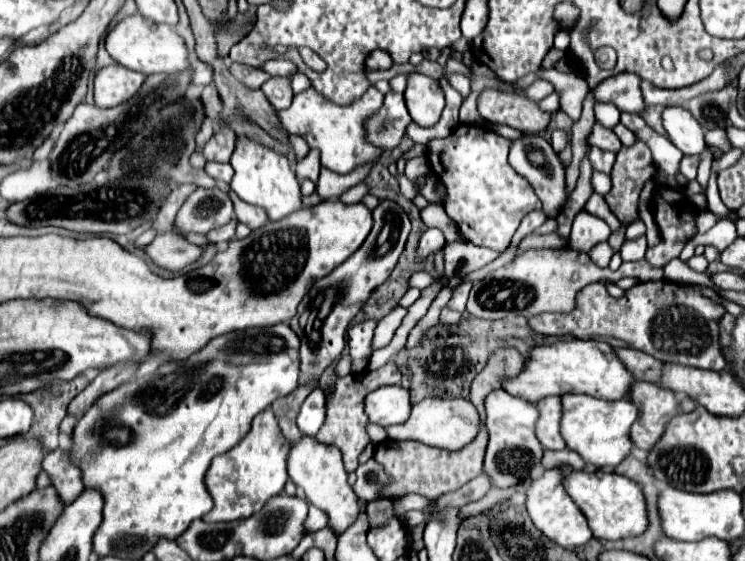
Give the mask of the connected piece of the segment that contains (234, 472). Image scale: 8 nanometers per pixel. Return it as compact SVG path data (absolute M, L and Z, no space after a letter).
M271 408L263 410L255 416L251 430L247 436L233 446L229 452L219 454L213 458L205 484L215 502L213 510L203 516L205 522L229 522L229 520L243 520L251 514L259 512L265 502L283 492L287 482L287 468L285 458L289 452L289 442L285 440Z

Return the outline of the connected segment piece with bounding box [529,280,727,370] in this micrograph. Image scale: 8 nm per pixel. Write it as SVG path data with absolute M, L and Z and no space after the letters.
M667 280L639 282L633 288L629 288L623 298L609 296L607 288L601 282L597 282L587 284L583 290L579 290L573 312L539 314L529 318L529 326L539 334L571 334L581 340L595 336L611 336L627 342L629 348L651 354L661 362L685 364L707 370L723 370L727 362L721 354L717 326L717 320L723 312L723 306L701 296L699 290L677 286Z

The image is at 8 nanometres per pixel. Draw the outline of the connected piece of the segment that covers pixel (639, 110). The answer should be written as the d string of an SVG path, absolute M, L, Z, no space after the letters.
M623 72L623 74L615 74L613 78L607 78L605 82L597 84L591 92L593 92L595 102L611 102L621 112L643 114L647 106L641 98L639 84L641 84L639 76Z

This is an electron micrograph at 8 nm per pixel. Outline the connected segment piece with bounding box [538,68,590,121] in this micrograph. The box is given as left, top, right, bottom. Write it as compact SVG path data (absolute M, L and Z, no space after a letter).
M555 68L540 69L538 76L554 85L560 96L560 109L577 121L581 116L583 100L590 89L587 82L575 72L564 73Z

